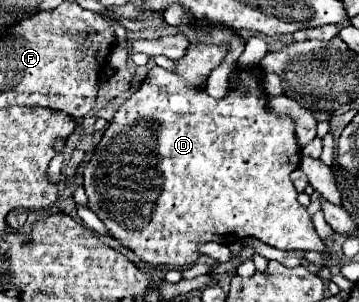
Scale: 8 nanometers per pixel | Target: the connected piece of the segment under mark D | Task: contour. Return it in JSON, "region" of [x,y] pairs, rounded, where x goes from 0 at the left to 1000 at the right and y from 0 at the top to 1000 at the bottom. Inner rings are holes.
{"region":[[[543,83],[543,96],[549,96],[549,142],[532,142],[521,175],[487,202],[487,235],[465,235],[432,215],[404,255],[404,268],[387,281],[387,295],[331,354],[309,414],[287,440],[287,460],[276,467],[248,546],[231,566],[231,586],[237,586],[231,613],[248,659],[248,685],[298,745],[298,758],[331,805],[359,818],[393,864],[421,871],[421,877],[460,877],[460,884],[493,884],[493,891],[521,884],[521,877],[538,877],[554,851],[549,805],[599,798],[599,805],[643,811],[649,791],[660,785],[666,798],[682,785],[716,785],[733,805],[749,805],[772,825],[850,825],[850,831],[889,831],[894,844],[911,844],[911,811],[883,785],[866,719],[850,699],[850,685],[827,672],[827,632],[805,586],[838,540],[838,487],[822,447],[822,394],[811,381],[777,381],[749,354],[755,328],[738,308],[738,235],[727,222],[660,222],[666,275],[638,275],[632,315],[621,328],[593,328],[571,301],[571,268],[582,242],[621,209],[632,182],[632,142],[643,129],[677,129],[677,123],[655,96],[616,96],[616,83],[593,83],[593,96],[560,96],[560,83]]]}

